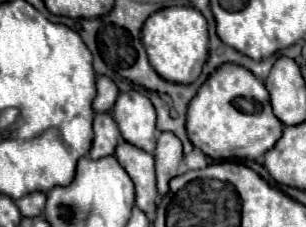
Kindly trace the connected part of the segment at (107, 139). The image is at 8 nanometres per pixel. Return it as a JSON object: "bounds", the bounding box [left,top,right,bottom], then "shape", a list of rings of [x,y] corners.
{"bounds":[89,112,119,160],"shape":[[[97,112],[95,120],[93,120],[93,130],[95,130],[95,138],[93,138],[93,146],[89,150],[89,156],[93,160],[103,158],[103,156],[111,156],[115,152],[115,146],[119,140],[119,128],[117,128],[115,120],[111,118],[111,114]]]}

